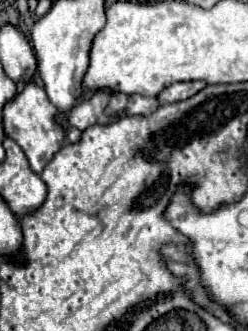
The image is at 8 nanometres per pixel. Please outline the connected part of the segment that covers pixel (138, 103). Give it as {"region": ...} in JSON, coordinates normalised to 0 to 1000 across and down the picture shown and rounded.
{"region":[[[560,284],[520,290],[520,308],[512,308],[512,344],[520,350],[601,350],[633,326],[641,326],[633,296],[593,296],[593,290],[560,290]]]}

